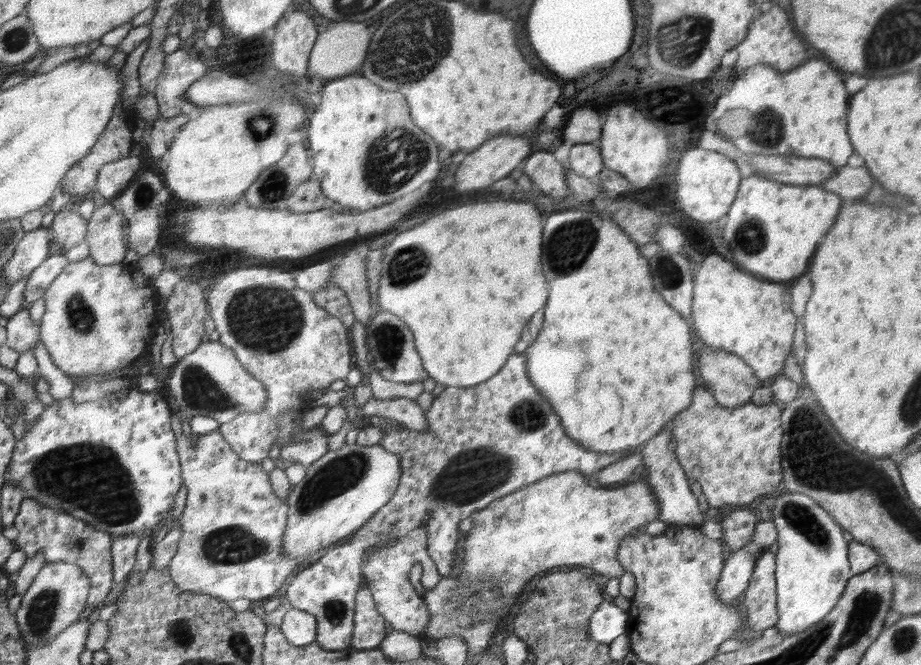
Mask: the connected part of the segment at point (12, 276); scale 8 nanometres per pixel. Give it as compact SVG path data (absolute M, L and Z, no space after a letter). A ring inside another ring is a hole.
M35 230L27 233L18 245L17 254L5 268L5 282L14 286L23 278L31 276L50 258L51 242L48 230Z

